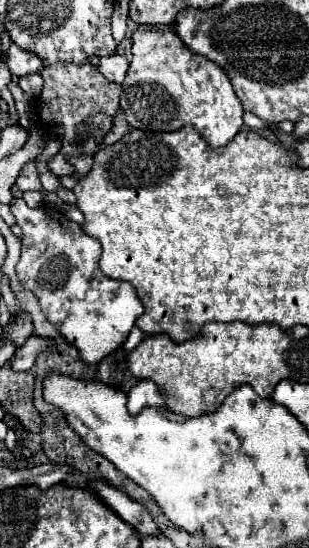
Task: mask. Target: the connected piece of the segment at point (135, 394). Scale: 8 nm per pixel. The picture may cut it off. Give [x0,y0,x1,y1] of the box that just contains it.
[127,381,167,411]

